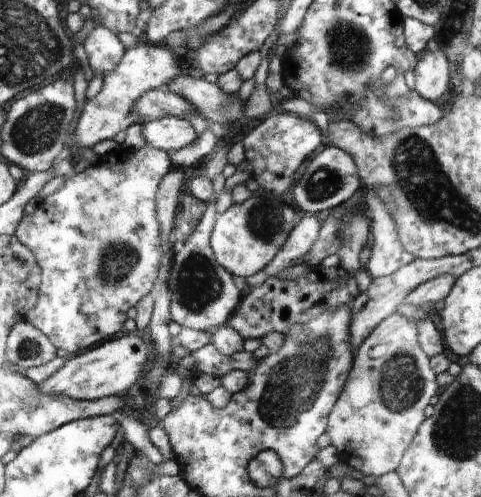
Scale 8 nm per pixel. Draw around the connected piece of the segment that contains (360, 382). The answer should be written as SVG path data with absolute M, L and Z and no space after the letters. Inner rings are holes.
M398 312L384 318L358 346L347 382L332 412L328 414L326 434L338 452L338 461L345 467L376 478L396 471L418 428L426 420L426 406L429 405L430 399L441 391L436 378L430 367L429 357L419 346L415 320L408 320Z

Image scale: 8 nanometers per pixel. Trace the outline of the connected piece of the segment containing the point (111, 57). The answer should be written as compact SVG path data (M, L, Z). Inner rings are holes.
M96 25L90 30L90 34L84 40L84 49L94 75L100 74L103 77L116 68L126 50L117 34L101 25Z

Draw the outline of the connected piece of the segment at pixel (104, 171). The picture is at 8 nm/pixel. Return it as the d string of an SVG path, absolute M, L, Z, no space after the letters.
M119 145L86 170L70 174L57 192L38 200L32 214L22 216L14 235L30 248L42 268L38 300L25 320L34 327L40 326L55 348L65 350L68 357L84 354L109 339L125 335L128 318L133 317L136 306L151 293L164 254L156 218L156 196L162 178L172 168L166 152L149 145L140 150Z

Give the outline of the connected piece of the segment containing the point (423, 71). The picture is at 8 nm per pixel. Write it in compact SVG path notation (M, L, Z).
M427 50L420 53L420 60L416 62L416 68L413 71L416 88L414 92L425 100L438 103L436 100L440 100L440 96L448 92L450 70L454 69L440 52Z

